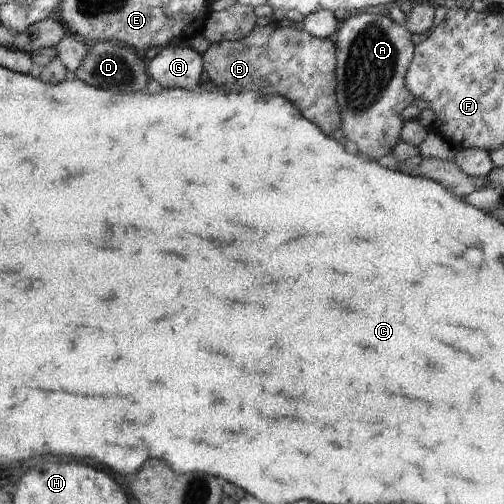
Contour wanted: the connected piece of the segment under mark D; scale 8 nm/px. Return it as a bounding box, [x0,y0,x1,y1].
[71,41,149,92]

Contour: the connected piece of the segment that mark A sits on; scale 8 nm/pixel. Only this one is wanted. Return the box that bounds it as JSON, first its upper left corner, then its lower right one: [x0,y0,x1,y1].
[334,10,414,162]

